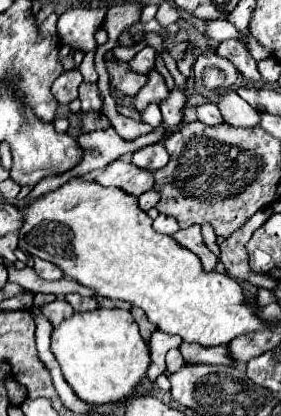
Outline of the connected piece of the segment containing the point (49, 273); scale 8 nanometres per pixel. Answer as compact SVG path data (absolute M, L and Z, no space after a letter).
M35 258L35 272L43 278L43 280L61 280L65 274L51 262L45 262L45 260L39 260Z

